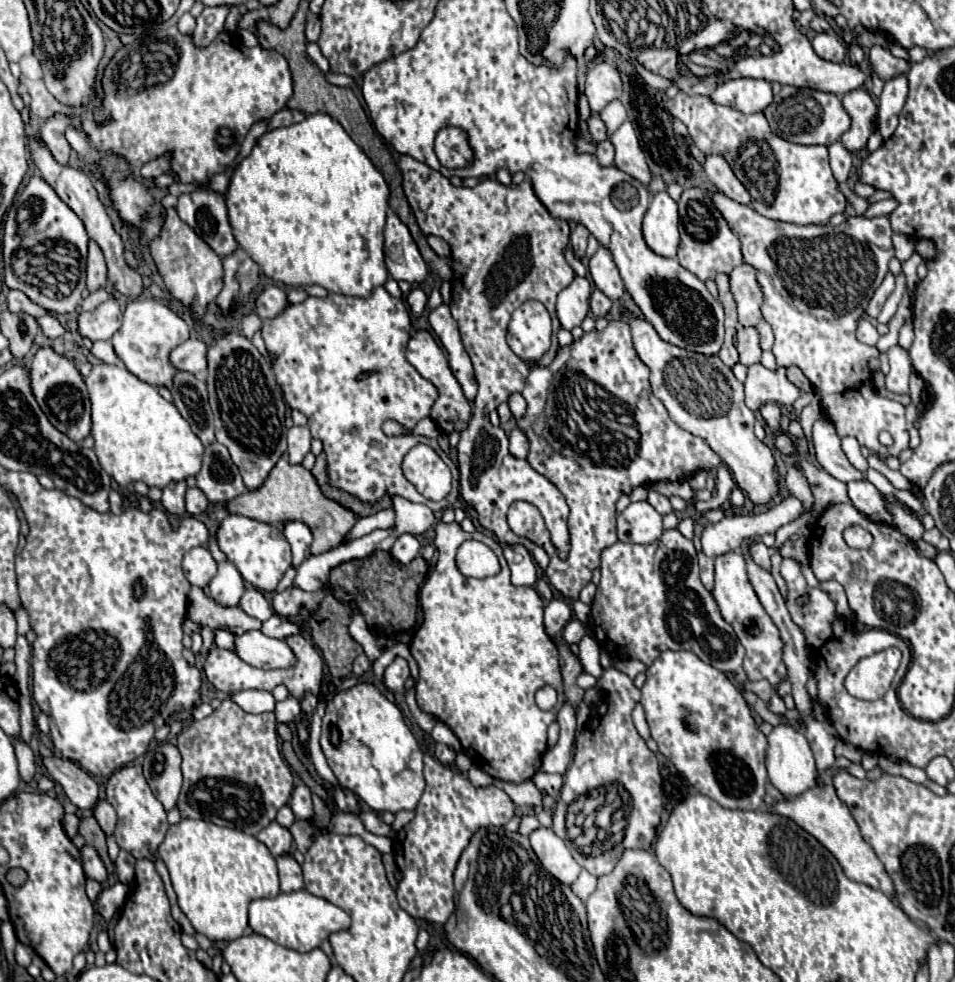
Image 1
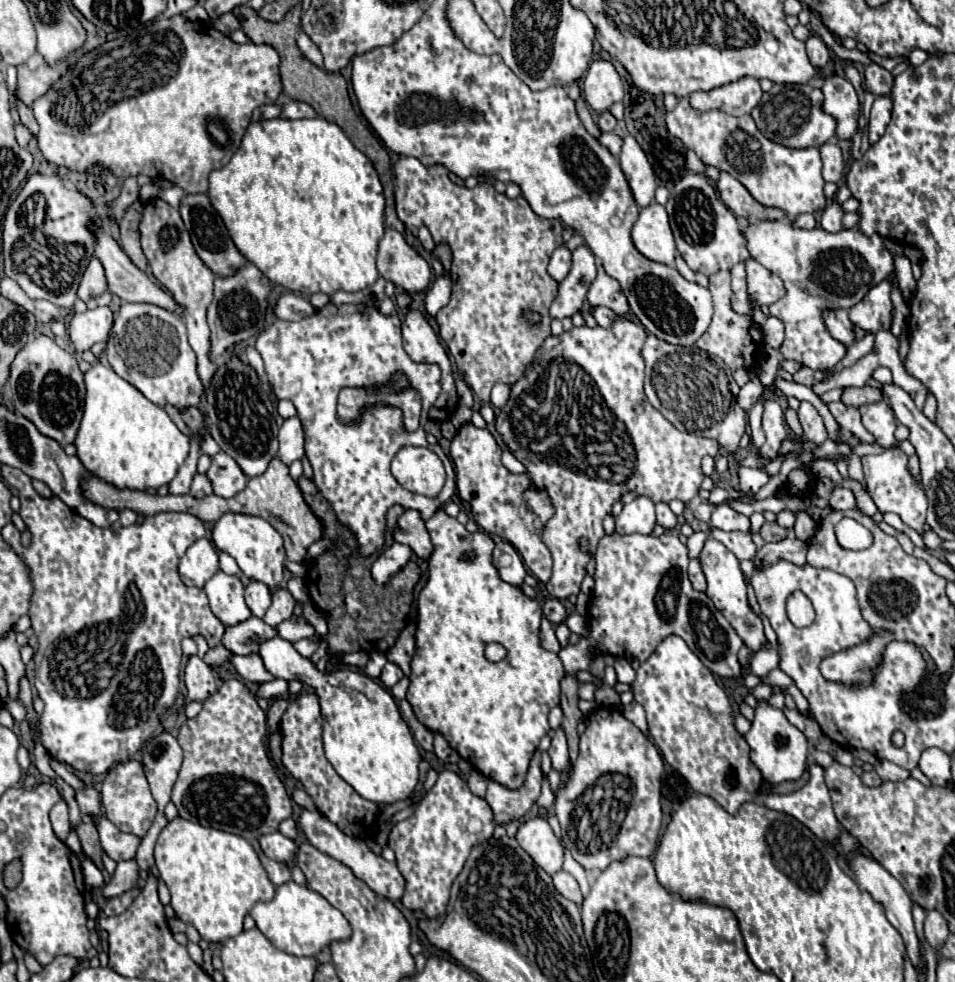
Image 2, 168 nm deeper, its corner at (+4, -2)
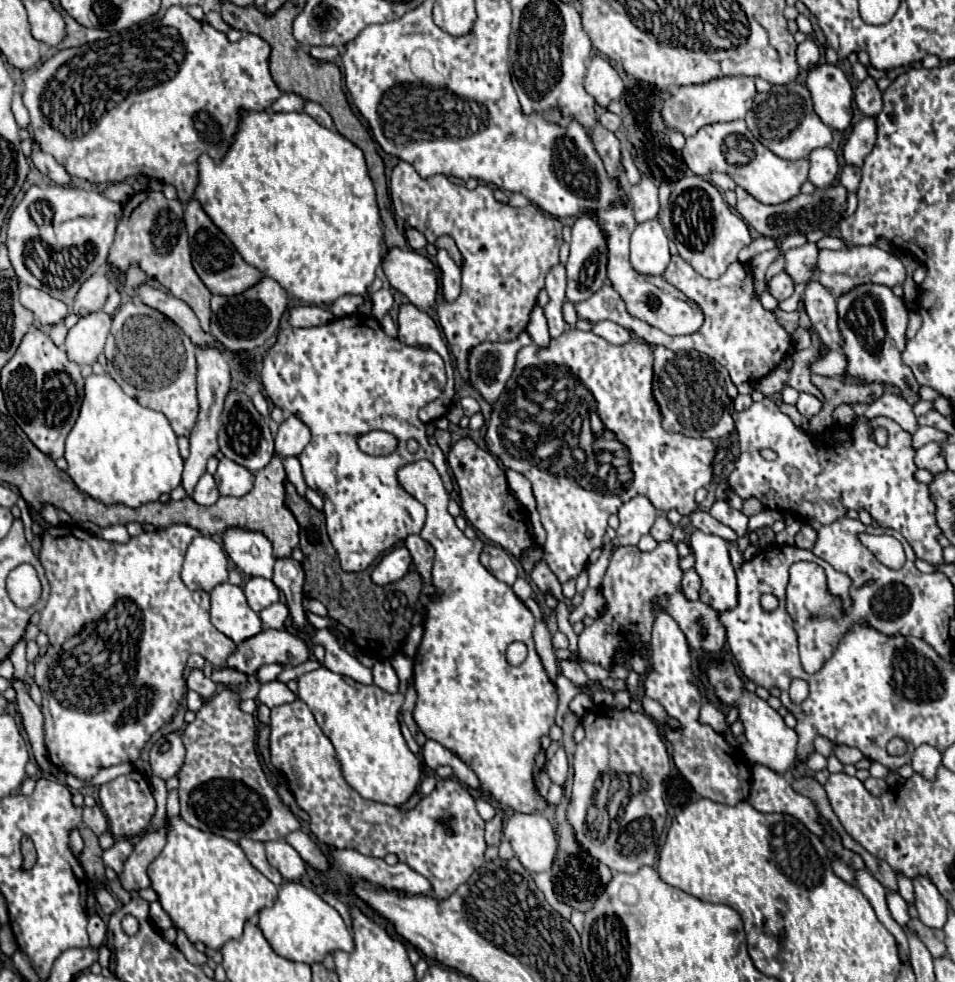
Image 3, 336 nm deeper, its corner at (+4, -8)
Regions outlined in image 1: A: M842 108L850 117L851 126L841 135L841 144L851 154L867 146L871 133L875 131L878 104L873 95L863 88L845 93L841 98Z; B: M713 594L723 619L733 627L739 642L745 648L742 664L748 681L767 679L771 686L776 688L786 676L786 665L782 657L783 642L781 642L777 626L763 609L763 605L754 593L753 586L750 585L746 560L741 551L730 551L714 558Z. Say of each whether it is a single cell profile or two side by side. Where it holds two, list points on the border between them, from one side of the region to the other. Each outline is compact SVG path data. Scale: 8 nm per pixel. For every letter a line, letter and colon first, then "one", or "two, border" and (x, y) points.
A: one
B: one

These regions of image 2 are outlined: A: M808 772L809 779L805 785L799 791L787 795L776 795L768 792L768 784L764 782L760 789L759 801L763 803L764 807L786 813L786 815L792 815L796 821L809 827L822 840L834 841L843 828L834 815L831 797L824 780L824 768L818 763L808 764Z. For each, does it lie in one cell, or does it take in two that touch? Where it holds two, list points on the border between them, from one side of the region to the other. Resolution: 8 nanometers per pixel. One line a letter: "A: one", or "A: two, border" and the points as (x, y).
A: one

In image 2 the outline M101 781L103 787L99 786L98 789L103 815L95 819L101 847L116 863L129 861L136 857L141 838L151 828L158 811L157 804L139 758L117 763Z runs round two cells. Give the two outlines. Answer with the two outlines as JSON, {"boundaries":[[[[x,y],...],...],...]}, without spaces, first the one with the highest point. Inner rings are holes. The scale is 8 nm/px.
{"boundaries":[[[[139,758],[117,763],[101,781],[103,781],[103,787],[99,786],[98,789],[103,815],[123,833],[145,837],[157,815],[158,808]]],[[[104,815],[98,816],[95,822],[103,852],[107,853],[111,859],[119,863],[136,857],[141,843],[140,837],[131,833],[123,833]]]]}

